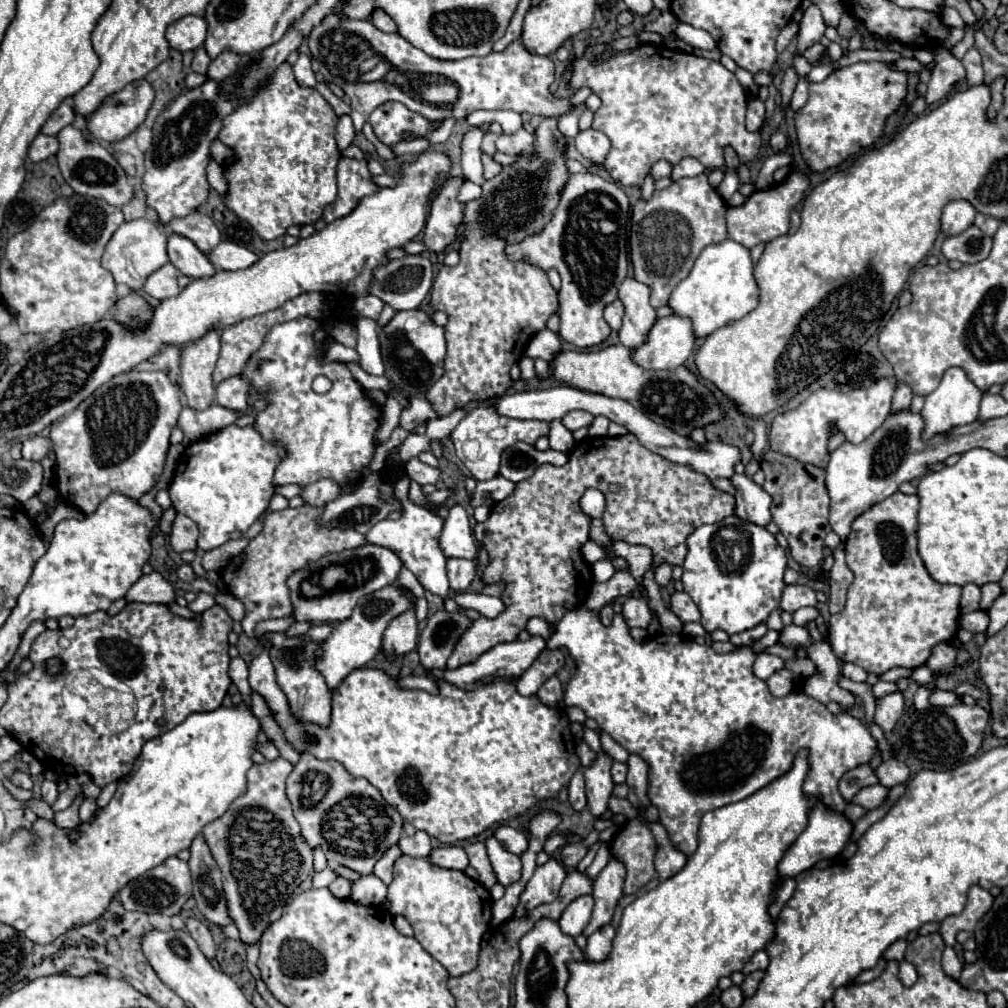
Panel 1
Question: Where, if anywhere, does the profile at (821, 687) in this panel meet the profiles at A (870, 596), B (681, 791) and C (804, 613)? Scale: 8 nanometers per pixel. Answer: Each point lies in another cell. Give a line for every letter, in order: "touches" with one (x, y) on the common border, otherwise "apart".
A: touches (834, 651)
B: touches (811, 696)
C: apart

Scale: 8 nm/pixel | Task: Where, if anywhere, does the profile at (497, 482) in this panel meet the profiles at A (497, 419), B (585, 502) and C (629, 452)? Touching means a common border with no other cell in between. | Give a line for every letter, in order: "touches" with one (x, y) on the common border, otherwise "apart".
A: touches (489, 478)
B: apart
C: touches (505, 496)

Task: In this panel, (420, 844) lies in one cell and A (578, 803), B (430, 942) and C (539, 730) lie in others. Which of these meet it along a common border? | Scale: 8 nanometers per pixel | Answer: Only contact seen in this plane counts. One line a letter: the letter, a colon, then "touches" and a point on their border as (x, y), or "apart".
A: apart
B: touches (413, 856)
C: touches (424, 832)

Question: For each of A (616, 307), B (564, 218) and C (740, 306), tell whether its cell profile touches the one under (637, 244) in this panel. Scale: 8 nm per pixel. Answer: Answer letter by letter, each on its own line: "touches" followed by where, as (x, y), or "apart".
A: apart
B: touches (627, 242)
C: touches (692, 267)

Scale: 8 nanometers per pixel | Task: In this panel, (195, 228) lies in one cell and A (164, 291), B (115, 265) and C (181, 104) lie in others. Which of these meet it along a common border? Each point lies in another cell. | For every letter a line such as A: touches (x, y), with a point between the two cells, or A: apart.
A: apart
B: touches (163, 228)
C: touches (179, 216)

